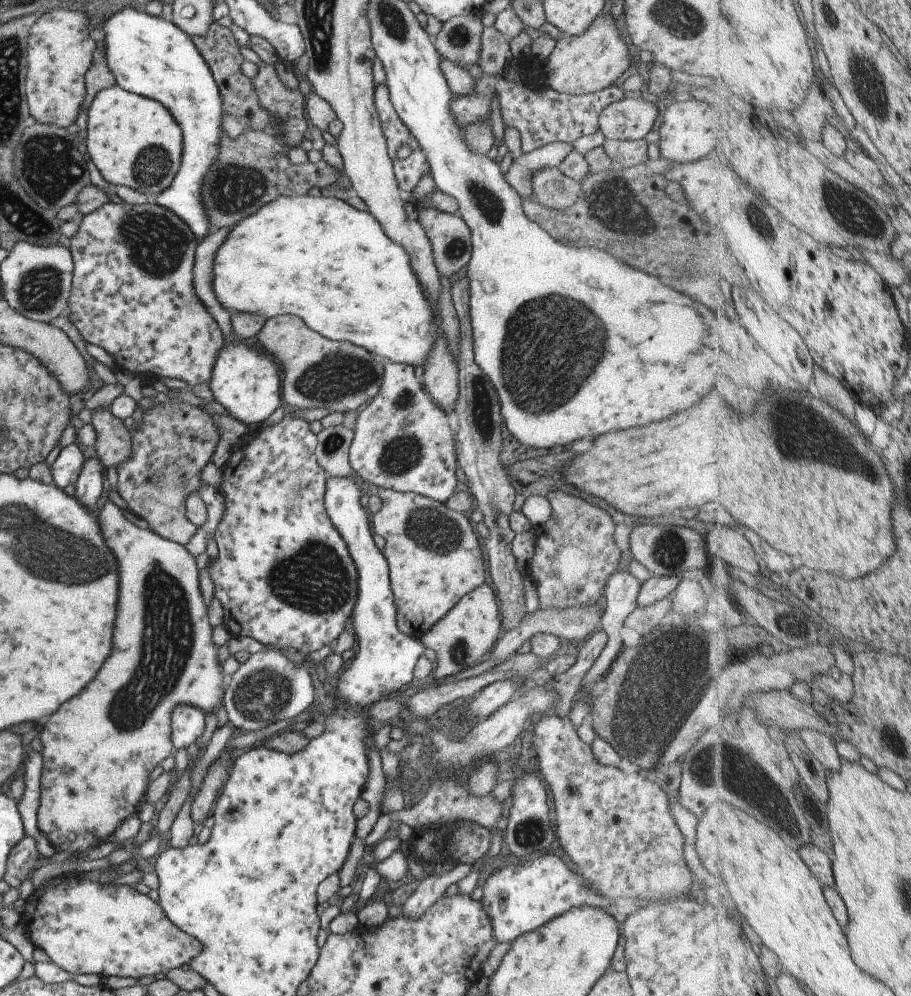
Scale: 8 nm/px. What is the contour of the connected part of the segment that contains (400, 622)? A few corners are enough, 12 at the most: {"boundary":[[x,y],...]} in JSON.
{"boundary":[[378,490],[397,630],[419,640],[485,578],[467,516]]}

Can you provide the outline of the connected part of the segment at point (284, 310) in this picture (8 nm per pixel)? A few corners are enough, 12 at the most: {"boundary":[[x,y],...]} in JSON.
{"boundary":[[275,197],[231,225],[211,290],[419,364],[436,326],[368,212]]}

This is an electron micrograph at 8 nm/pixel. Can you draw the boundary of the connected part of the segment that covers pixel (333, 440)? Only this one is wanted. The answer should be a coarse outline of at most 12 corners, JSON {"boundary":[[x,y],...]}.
{"boundary":[[325,427],[314,455],[325,476],[353,476],[348,461],[352,430]]}

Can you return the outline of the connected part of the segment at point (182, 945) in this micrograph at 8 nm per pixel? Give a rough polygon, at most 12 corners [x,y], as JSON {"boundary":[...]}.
{"boundary":[[97,875],[52,878],[17,923],[73,974],[139,978],[201,943]]}

